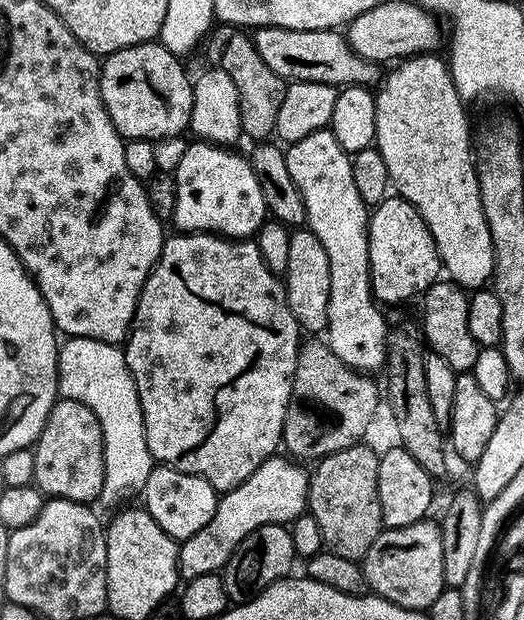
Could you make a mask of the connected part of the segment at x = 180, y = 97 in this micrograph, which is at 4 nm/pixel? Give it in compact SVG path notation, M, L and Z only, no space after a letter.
M159 42L136 44L104 57L101 64L101 97L103 106L125 140L151 140L160 142L164 136L177 136L188 129L193 101L193 80L185 73L182 61L168 52Z

